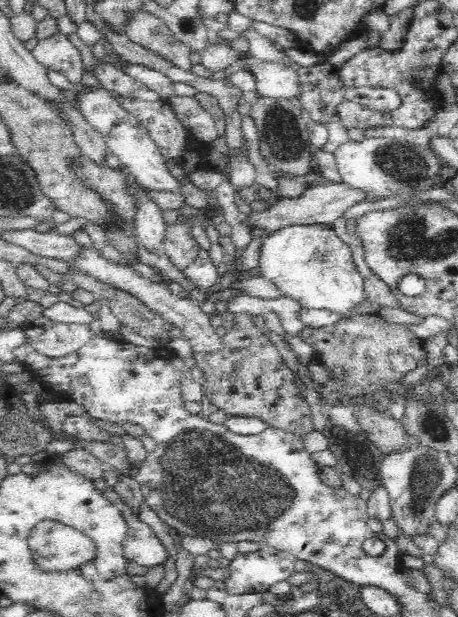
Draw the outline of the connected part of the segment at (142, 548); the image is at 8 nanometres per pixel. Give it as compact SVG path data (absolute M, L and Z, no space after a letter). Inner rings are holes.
M106 487L103 495L122 511L128 521L128 532L122 542L123 553L127 560L132 560L146 568L163 566L169 559L169 552L153 528L140 520L139 513L122 500L114 487Z

